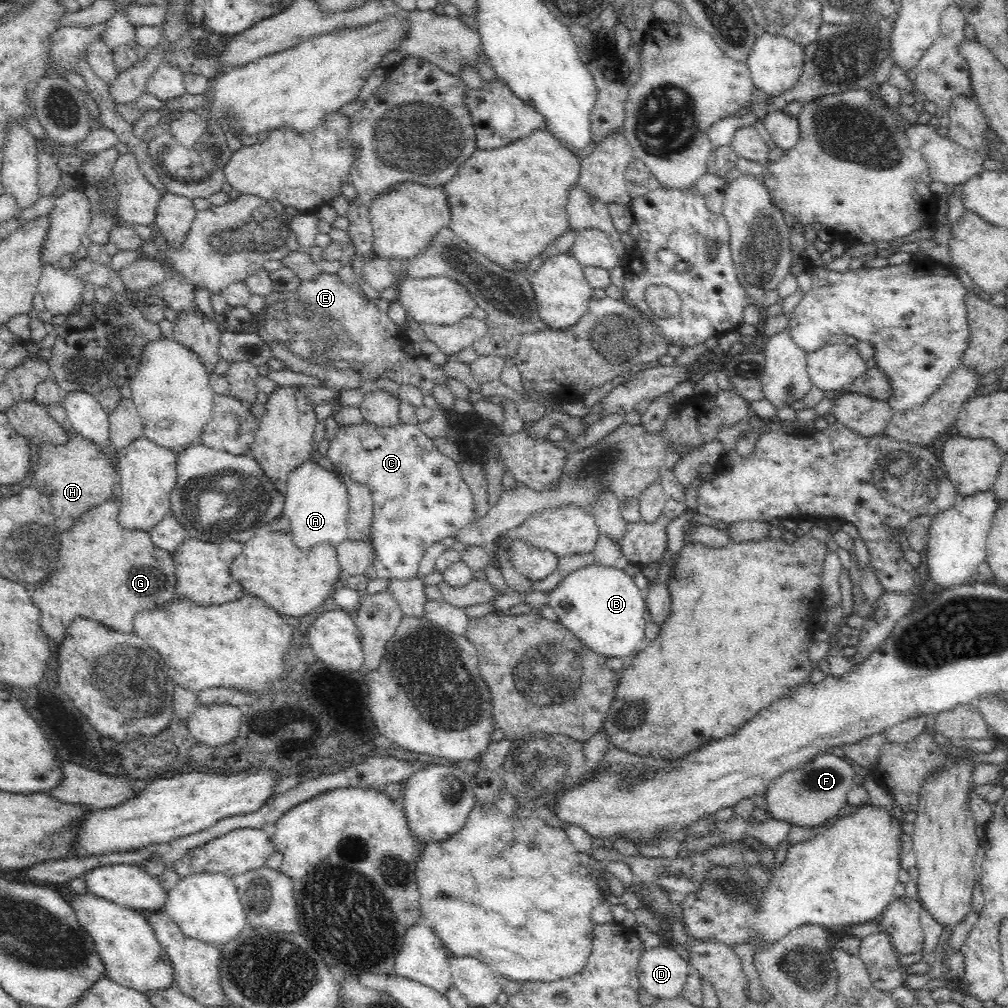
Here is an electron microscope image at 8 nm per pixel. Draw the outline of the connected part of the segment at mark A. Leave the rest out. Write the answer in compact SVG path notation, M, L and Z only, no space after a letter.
M313 460L291 472L285 490L283 514L288 517L296 546L309 549L320 543L336 546L347 540L348 491L343 477L318 466Z

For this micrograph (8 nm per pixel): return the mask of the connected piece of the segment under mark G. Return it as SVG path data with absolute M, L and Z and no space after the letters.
M115 496L108 498L102 504L89 508L82 515L78 515L76 524L62 531L60 535L60 554L56 568L48 580L32 592L34 604L40 608L42 616L42 630L48 638L62 642L60 634L66 632L68 624L74 618L86 616L96 618L98 622L118 630L118 632L132 632L132 620L136 613L155 609L170 602L176 595L176 573L174 572L174 559L172 553L156 547L150 533L144 530L124 529L118 521L119 501Z

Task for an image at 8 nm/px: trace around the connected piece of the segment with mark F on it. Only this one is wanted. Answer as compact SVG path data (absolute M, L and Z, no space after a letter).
M834 754L816 755L803 767L786 771L776 777L765 790L768 816L791 826L816 828L832 821L847 804L847 794L853 785L852 762Z

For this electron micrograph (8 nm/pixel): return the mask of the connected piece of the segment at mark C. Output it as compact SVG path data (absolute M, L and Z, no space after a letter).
M364 421L362 424L342 426L330 441L327 457L347 478L356 483L366 483L372 495L374 508L369 538L374 549L374 560L364 572L363 576L367 580L418 576L418 566L424 551L435 542L456 536L475 519L473 495L462 479L458 463L441 454L432 439L424 435L416 424L399 423L382 427Z

